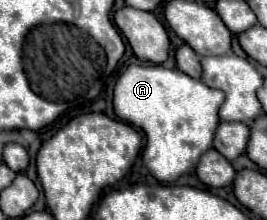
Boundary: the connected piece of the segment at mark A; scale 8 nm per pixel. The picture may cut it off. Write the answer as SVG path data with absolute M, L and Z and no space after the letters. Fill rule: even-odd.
M130 65L114 87L114 113L146 133L142 161L162 183L178 179L212 147L222 101L224 93L220 89L212 89L200 79L162 65Z

